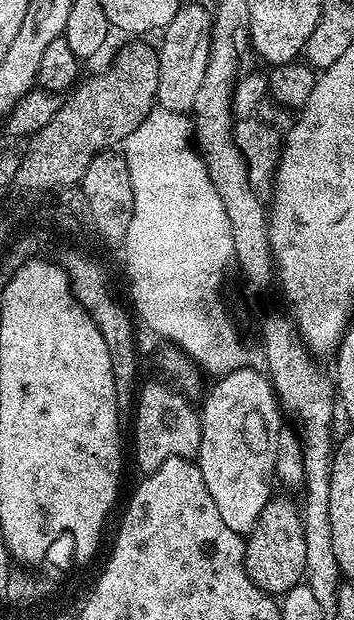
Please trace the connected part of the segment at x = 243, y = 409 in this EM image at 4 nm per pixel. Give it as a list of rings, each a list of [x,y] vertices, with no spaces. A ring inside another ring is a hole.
[[[244,366],[230,374],[220,375],[214,382],[217,383],[210,390],[208,387],[204,391],[205,403],[199,406],[201,447],[195,461],[203,472],[207,492],[211,492],[215,500],[215,508],[219,508],[219,516],[223,516],[223,524],[227,524],[231,532],[247,536],[251,528],[255,528],[259,512],[263,512],[275,494],[275,456],[279,448],[279,432],[283,429],[283,411],[273,391],[272,381],[260,369]]]

